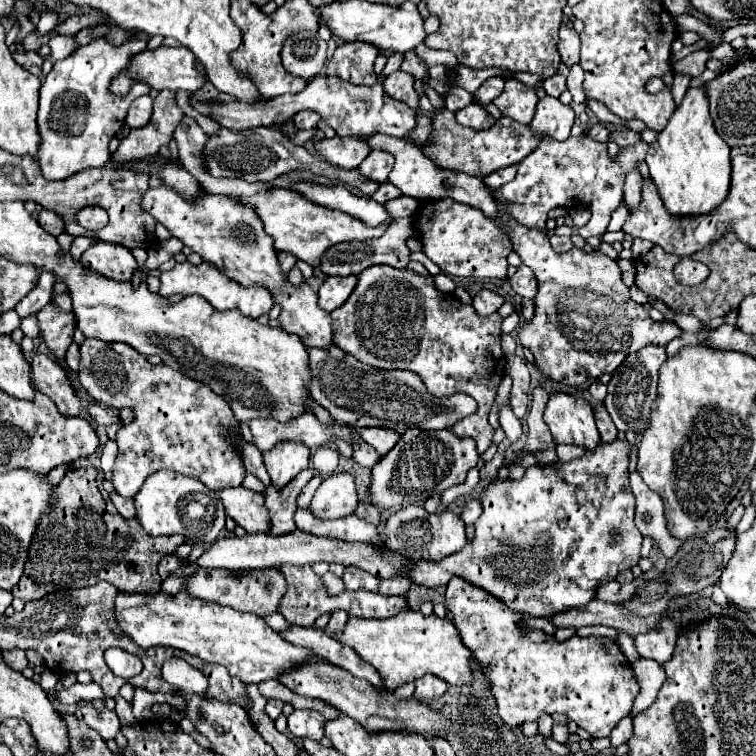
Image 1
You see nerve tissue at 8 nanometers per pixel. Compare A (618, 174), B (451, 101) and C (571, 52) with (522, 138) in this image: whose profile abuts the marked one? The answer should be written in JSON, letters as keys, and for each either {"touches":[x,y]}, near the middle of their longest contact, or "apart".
{"A":{"touches":[530,152]},"B":{"touches":[450,111]},"C":"apart"}

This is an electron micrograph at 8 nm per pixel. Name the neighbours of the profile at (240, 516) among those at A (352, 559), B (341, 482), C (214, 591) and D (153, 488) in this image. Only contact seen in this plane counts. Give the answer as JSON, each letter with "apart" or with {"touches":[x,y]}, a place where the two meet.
{"A":{"touches":[258,533]},"B":"apart","C":"apart","D":{"touches":[221,502]}}

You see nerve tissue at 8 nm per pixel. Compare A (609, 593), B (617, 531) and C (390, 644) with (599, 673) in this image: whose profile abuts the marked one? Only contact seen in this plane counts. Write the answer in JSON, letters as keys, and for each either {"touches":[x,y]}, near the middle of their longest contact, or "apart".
{"A":"apart","B":{"touches":[484,591]},"C":{"touches":[462,640]}}

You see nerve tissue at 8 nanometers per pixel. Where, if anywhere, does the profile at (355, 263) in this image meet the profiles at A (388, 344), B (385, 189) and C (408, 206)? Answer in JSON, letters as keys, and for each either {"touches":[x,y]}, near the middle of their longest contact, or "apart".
{"A":{"touches":[382,264]},"B":"apart","C":{"touches":[401,218]}}

